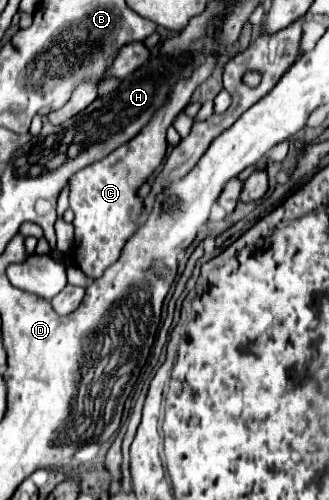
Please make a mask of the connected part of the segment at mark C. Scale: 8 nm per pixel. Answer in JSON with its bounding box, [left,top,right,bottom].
[68,61,214,279]

